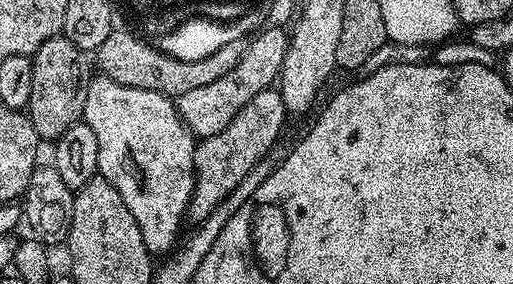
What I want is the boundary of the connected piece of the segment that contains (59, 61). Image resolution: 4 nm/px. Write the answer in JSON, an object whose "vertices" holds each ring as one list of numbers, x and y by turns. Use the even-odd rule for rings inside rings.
{"vertices":[[58,36,39,44,39,48,31,56,31,100,27,113,35,128,38,139,56,140,67,132,75,123,82,121,87,104,87,88,91,77,91,62,87,59,86,51,79,49,71,40]]}

